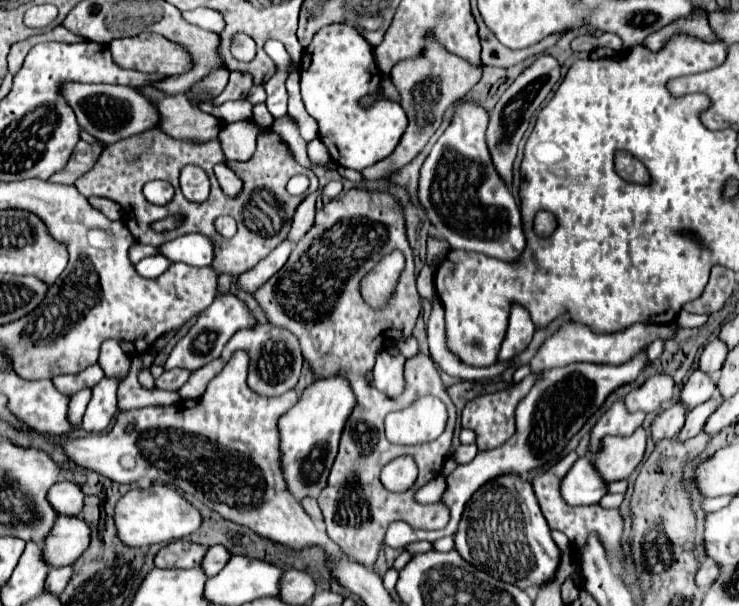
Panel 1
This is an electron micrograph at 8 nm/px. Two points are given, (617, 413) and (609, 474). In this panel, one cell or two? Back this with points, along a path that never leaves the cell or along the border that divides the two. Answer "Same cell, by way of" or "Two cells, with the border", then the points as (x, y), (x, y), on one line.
Two cells, with the border (591, 455), (597, 452), (597, 449), (600, 449), (604, 436), (630, 436), (630, 434), (633, 434), (642, 426)

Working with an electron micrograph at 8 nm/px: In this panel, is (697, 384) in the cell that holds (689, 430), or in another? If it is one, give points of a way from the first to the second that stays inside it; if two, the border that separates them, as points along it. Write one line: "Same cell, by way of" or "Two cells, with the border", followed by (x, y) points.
Two cells, with the border (687, 411), (700, 407), (702, 404), (704, 404), (704, 402), (713, 399), (713, 397), (717, 396), (718, 394)

